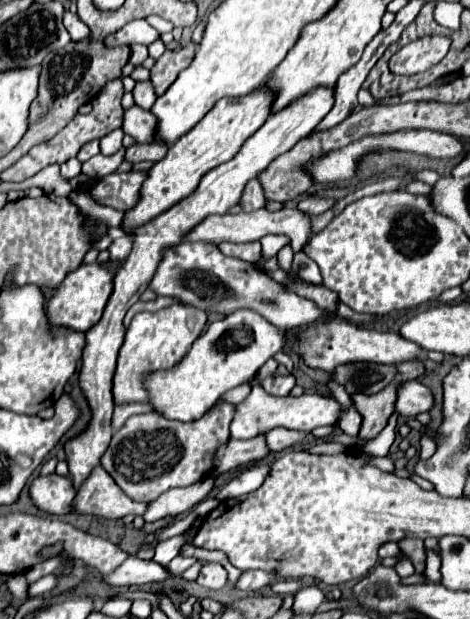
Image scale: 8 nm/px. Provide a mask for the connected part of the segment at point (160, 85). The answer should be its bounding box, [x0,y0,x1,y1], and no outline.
[150,43,196,95]

